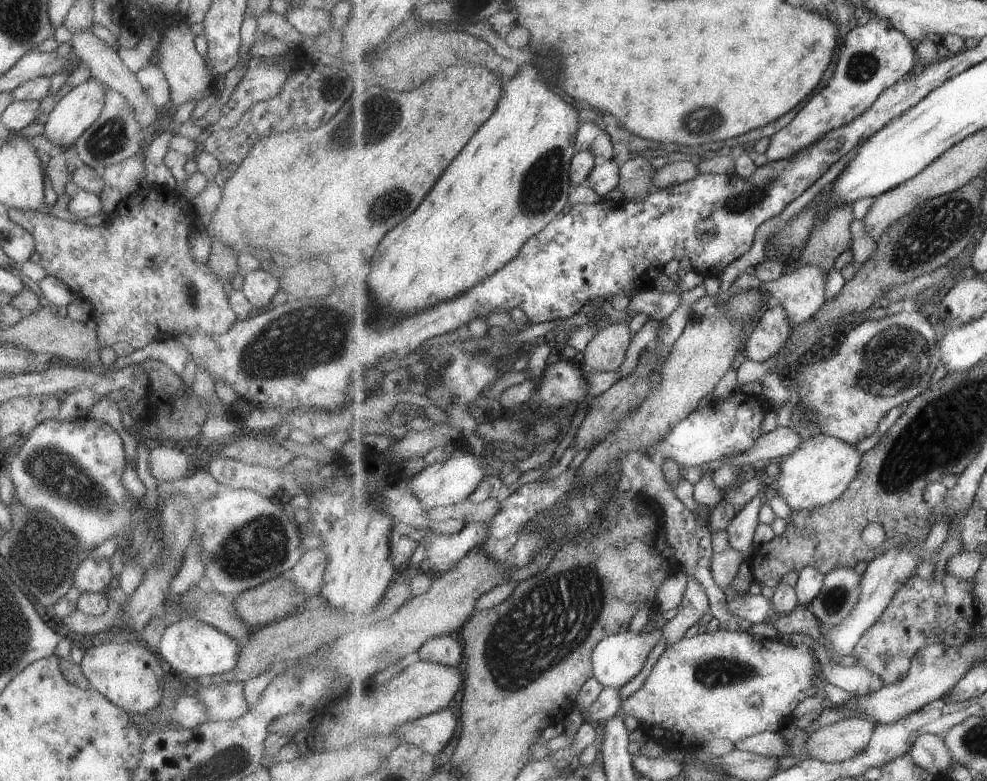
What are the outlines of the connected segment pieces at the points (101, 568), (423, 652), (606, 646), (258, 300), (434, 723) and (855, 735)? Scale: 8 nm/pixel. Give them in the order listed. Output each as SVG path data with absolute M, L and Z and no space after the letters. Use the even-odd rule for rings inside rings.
M84 558L73 572L71 586L80 594L85 592L99 593L108 588L113 580L109 571L108 560L95 560L95 558Z
M443 635L428 640L418 650L423 661L431 661L443 666L457 666L464 657L464 649L450 635Z
M647 626L640 632L625 631L613 636L608 636L601 641L593 651L593 670L594 678L602 684L603 687L617 688L620 690L625 684L629 684L645 666L647 656L655 645L664 637L663 630L652 629Z
M263 269L252 270L243 274L241 290L255 311L268 308L270 300L278 288L278 280Z
M445 708L401 724L397 728L397 734L399 738L404 738L404 742L437 755L445 750L449 740L455 736L455 718L455 712L451 708Z
M865 718L840 719L836 723L824 726L809 735L805 740L803 753L806 757L816 758L828 763L841 763L851 760L851 758L855 758L855 756L859 756L867 750L877 726L878 724L871 722L871 720L865 720Z

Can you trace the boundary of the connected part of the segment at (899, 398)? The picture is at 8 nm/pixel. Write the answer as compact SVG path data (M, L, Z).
M906 307L897 314L886 315L883 318L863 320L853 330L844 336L840 349L835 356L797 366L792 373L799 373L799 399L813 420L821 426L823 434L841 438L843 442L857 444L871 436L881 418L893 410L895 406L910 402L923 394L929 386L929 381L935 368L941 362L941 350L935 340L935 328L925 316L925 310L919 307Z

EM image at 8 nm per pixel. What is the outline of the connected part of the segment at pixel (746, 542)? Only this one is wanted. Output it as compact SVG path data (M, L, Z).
M755 497L744 507L738 507L735 517L725 528L730 536L731 549L737 552L745 551L745 556L752 555L753 536L760 523L761 509L766 504L763 504L761 498Z

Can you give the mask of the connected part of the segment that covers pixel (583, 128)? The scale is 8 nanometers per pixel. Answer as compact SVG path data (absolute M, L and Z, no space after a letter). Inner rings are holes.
M586 122L580 125L576 138L577 152L589 150L595 156L603 156L606 160L613 158L614 146L612 136L597 122Z

